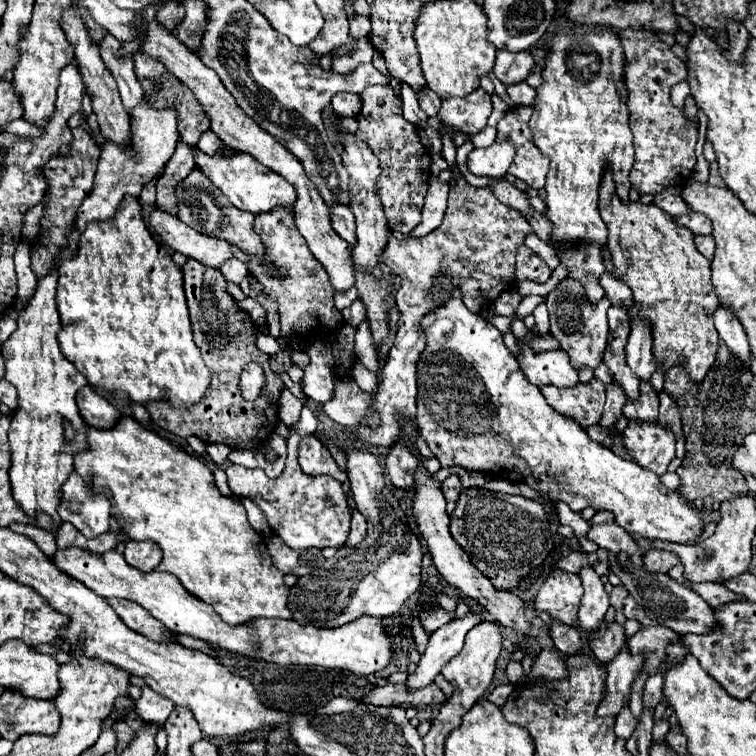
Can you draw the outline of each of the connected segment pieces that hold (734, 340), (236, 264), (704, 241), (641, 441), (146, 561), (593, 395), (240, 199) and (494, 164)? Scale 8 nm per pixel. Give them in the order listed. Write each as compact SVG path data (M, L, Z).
M717 308L715 312L715 328L719 332L719 338L727 344L731 354L743 362L743 366L749 370L751 368L751 358L749 358L749 342L745 336L745 330L741 328L741 322L735 320L735 316L725 310Z
M229 258L223 266L221 266L221 272L225 276L227 282L235 282L239 284L249 272L247 272L247 266L243 262L239 262L237 258Z
M695 236L695 246L697 246L699 252L705 254L709 260L713 258L715 244L713 244L713 238L711 238L711 236Z
M629 424L623 432L623 446L629 452L629 458L645 470L655 472L657 476L667 472L669 462L675 458L675 436L659 424Z
M129 540L125 544L123 556L125 556L129 566L133 566L141 572L155 570L161 562L161 550L153 542L133 542L133 540Z
M595 378L589 384L577 384L577 388L545 386L541 392L547 398L549 406L553 406L559 414L575 420L583 428L597 424L601 418L605 404L605 386Z
M201 150L195 152L195 164L197 168L229 198L229 202L241 210L247 210L251 214L259 214L259 212L267 212L275 206L285 206L285 204L293 204L295 200L295 188L287 184L285 178L277 176L273 170L265 168L263 164L259 164L253 156L249 156L247 152L235 152L233 156L229 154L205 154Z
M503 142L503 144L493 144L489 148L473 148L473 152L467 156L467 168L475 176L505 176L509 164L513 162L513 146Z

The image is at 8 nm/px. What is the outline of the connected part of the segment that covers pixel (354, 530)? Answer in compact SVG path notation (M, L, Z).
M355 510L355 512L353 512L353 520L351 520L351 532L349 532L349 538L347 538L345 546L347 546L347 548L353 548L353 546L357 546L365 536L367 536L367 522L365 522L363 514Z

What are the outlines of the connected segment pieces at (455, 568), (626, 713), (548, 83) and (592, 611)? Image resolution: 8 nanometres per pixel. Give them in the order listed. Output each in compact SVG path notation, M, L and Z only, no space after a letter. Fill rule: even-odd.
M419 462L419 470L417 470L417 476L415 476L415 482L419 484L417 486L417 496L413 500L413 514L417 518L417 528L421 532L421 536L425 538L427 546L429 546L429 552L431 552L431 558L439 570L439 574L447 580L447 584L451 584L453 588L457 588L463 596L469 596L473 598L479 606L483 606L493 620L501 622L503 626L509 626L517 632L523 632L523 634L529 634L531 632L531 622L525 618L525 602L517 596L517 592L511 592L511 590L497 590L489 578L485 578L469 560L469 556L465 554L465 550L461 550L461 546L451 538L449 534L449 514L445 512L445 498L441 494L441 488L439 488L439 482L431 480L431 474L421 466Z
M625 706L625 708L621 710L621 714L617 716L617 722L615 722L615 732L617 732L617 736L627 740L627 738L631 736L631 732L635 730L635 726L637 726L637 720L633 718L629 706Z
M581 28L557 30L543 70L543 86L537 88L535 114L529 120L529 128L535 146L551 160L545 184L545 216L551 222L551 244L559 262L567 266L567 276L581 282L591 304L605 298L599 278L607 272L603 260L607 228L599 216L599 186L607 170L613 172L621 202L629 202L633 136L627 124L625 96L623 52L617 34Z
M581 568L579 578L583 582L585 594L579 604L577 624L583 634L589 634L589 632L595 632L603 622L605 612L609 610L609 594L605 592L603 582L593 568Z

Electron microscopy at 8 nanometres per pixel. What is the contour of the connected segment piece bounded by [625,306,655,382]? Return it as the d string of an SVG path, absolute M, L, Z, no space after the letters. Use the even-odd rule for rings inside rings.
M637 306L633 308L633 312L635 312L635 320L631 326L631 336L625 346L627 366L641 382L647 382L651 378L651 374L655 372L655 368L653 368L653 340L651 340L649 324L641 324L641 320L637 320Z

